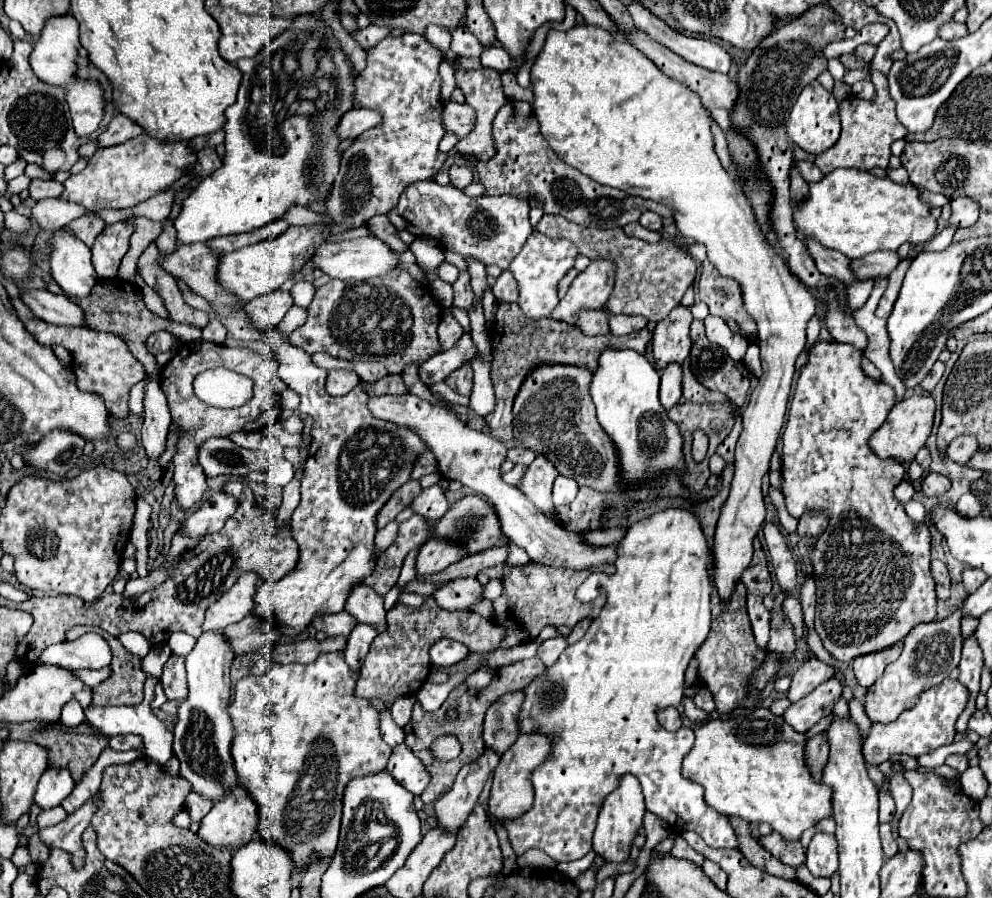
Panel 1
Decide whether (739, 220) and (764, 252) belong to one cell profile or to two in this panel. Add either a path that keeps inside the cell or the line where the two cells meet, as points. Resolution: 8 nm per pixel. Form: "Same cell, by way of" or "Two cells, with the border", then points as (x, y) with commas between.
Same cell, by way of (750, 238)

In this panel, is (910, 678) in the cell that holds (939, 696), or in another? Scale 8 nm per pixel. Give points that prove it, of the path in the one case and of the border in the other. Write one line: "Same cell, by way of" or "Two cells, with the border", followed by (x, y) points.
Two cells, with the border (877, 722), (882, 722), (883, 724), (894, 722), (905, 710), (915, 706), (923, 692), (933, 689), (937, 684), (940, 684), (945, 678), (949, 677)

